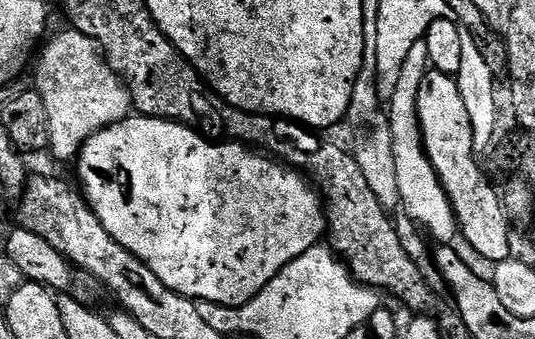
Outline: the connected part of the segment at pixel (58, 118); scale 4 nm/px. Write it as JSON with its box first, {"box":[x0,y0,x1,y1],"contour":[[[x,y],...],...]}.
{"box":[32,30,132,161],"contour":[[[65,30],[56,32],[54,36],[51,34],[41,44],[33,64],[32,87],[38,91],[44,105],[50,138],[49,154],[74,161],[88,137],[127,118],[131,114],[132,104],[130,88],[110,68],[98,44],[84,33]]]}

